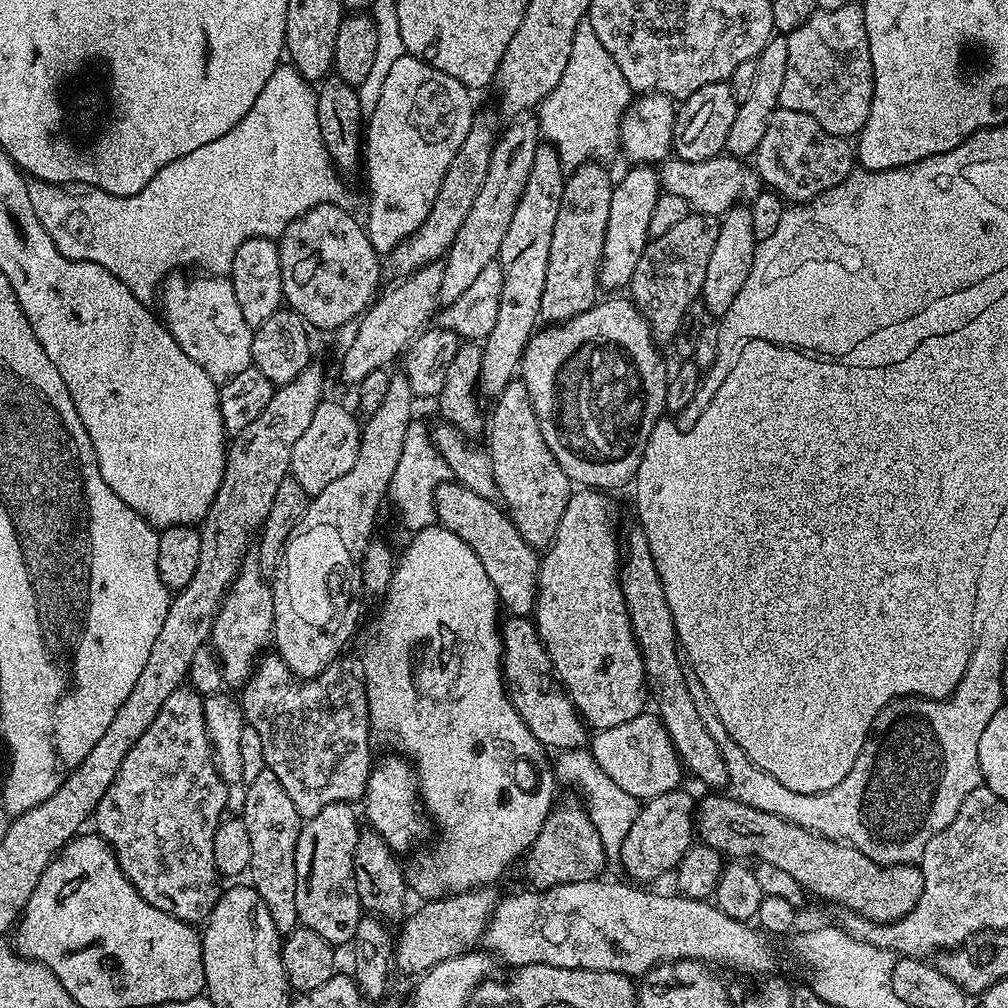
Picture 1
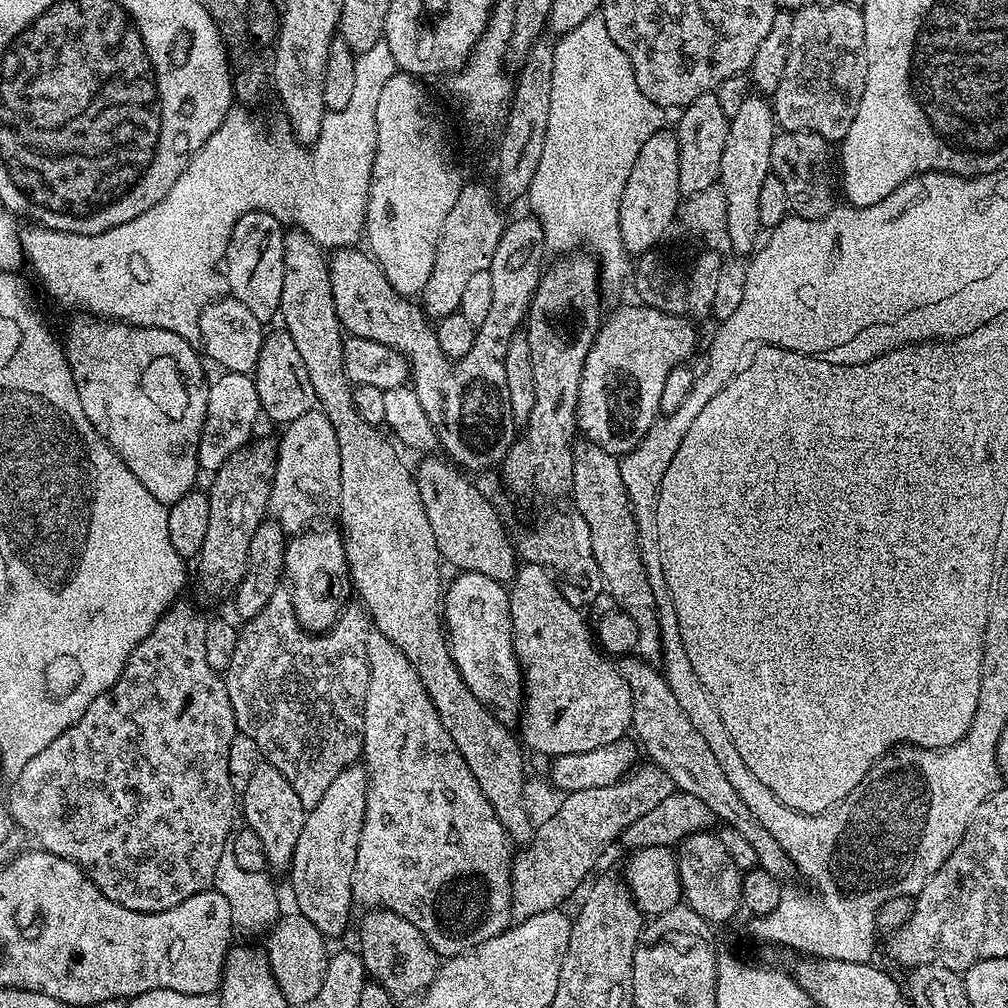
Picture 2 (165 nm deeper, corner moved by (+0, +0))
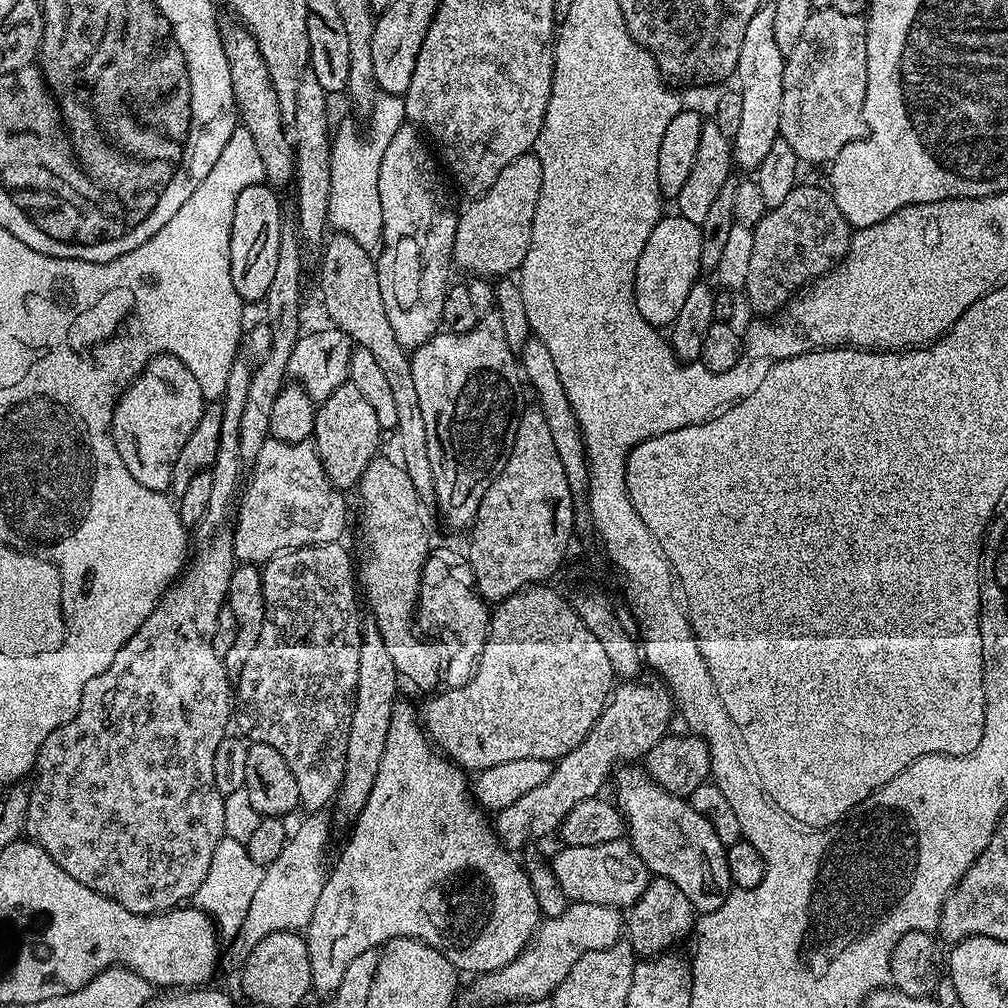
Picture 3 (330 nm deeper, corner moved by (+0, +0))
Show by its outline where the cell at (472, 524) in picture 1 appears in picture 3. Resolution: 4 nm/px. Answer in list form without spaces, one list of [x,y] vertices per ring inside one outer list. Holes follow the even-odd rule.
[[[332,234],[327,237],[320,260],[320,296],[324,299],[324,308],[333,325],[342,328],[353,345],[370,350],[378,370],[386,378],[390,390],[394,393],[394,406],[398,413],[398,422],[394,435],[400,439],[399,463],[410,474],[414,490],[421,501],[432,502],[436,499],[434,474],[430,470],[430,454],[426,438],[426,418],[422,418],[422,405],[418,402],[418,393],[414,386],[412,361],[409,353],[394,338],[394,326],[386,314],[386,302],[382,302],[382,290],[378,286],[378,270],[373,253],[358,246],[354,238]]]

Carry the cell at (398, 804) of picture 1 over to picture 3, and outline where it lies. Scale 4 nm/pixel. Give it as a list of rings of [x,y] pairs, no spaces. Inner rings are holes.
[[[404,698],[397,699],[394,712],[390,714],[390,734],[386,734],[386,750],[382,750],[382,766],[378,766],[378,778],[374,778],[374,790],[370,790],[370,798],[351,825],[352,837],[348,845],[340,852],[340,864],[331,865],[327,873],[322,894],[318,894],[318,903],[314,906],[314,914],[310,918],[306,929],[306,939],[310,950],[310,974],[312,975],[313,989],[318,993],[331,994],[338,990],[338,984],[342,982],[342,974],[346,974],[346,966],[358,958],[358,954],[366,954],[371,948],[379,949],[388,941],[399,936],[409,936],[420,940],[424,944],[434,946],[445,958],[453,964],[461,973],[483,974],[497,972],[502,966],[514,962],[518,954],[532,939],[532,935],[541,923],[542,915],[538,902],[535,900],[534,890],[531,889],[530,878],[525,865],[515,860],[513,853],[500,843],[500,837],[496,835],[496,829],[490,823],[489,817],[478,807],[473,793],[470,791],[470,780],[465,769],[459,764],[450,762],[448,756],[441,754],[434,747],[421,717],[418,708],[407,704]]]

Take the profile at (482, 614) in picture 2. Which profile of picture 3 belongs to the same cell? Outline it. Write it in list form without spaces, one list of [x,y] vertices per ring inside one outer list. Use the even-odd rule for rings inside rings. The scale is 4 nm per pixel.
[[[436,547],[429,551],[422,570],[418,616],[423,623],[425,620],[440,631],[441,638],[448,643],[448,648],[452,651],[452,657],[449,655],[446,660],[443,683],[448,688],[466,686],[466,682],[470,682],[476,672],[488,637],[490,608],[484,597],[476,591],[476,579],[463,551],[455,552],[452,548]]]

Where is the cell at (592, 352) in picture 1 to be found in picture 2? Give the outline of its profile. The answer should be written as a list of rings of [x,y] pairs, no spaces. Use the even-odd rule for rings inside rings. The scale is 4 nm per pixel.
[[[635,302],[636,304],[628,304],[625,308],[620,308],[617,312],[607,313],[606,319],[596,330],[596,337],[590,346],[590,354],[586,354],[586,362],[584,363],[584,373],[582,374],[582,382],[580,383],[580,397],[576,406],[576,426],[579,435],[585,441],[592,443],[594,446],[600,447],[602,450],[610,453],[617,458],[625,456],[627,452],[632,452],[642,442],[642,438],[646,438],[646,434],[652,429],[653,424],[657,423],[658,417],[662,412],[660,399],[662,398],[662,390],[665,389],[666,378],[670,372],[680,365],[687,365],[688,359],[691,358],[692,352],[697,351],[696,346],[696,327],[687,315],[677,314],[674,312],[663,312],[657,308],[649,308],[643,302]]]

